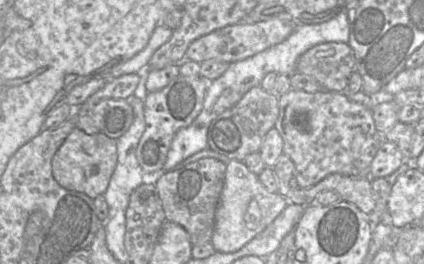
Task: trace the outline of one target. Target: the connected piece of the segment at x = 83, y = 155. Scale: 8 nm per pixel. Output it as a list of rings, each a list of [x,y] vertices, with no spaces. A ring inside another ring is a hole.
[[[75,127],[52,159],[52,174],[61,187],[95,199],[106,191],[116,164],[117,139],[110,138],[102,132],[89,135]]]

